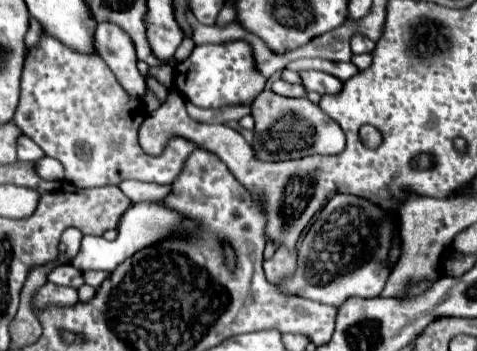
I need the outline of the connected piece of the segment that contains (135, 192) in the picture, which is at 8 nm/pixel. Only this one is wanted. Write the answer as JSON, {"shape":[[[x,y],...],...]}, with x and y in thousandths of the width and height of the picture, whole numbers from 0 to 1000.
{"shape":[[[258,516],[249,538],[279,573],[342,573],[358,550],[358,527],[329,521],[291,521],[291,516]]]}

